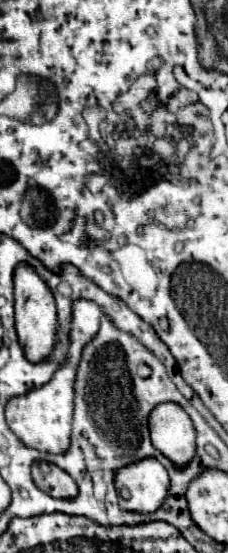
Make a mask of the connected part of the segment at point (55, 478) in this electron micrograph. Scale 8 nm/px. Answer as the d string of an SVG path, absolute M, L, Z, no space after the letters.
M49 464L45 472L43 468L37 468L33 476L35 476L35 486L53 498L73 498L77 494L75 480L55 464Z

